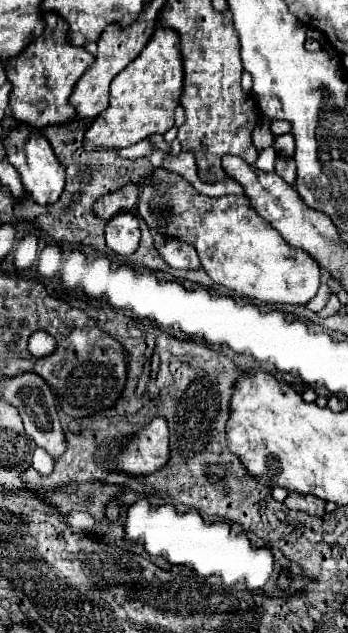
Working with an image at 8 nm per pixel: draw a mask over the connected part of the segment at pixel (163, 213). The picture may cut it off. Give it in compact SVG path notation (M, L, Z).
M155 169L139 195L137 213L151 229L193 245L207 275L237 295L289 305L307 305L317 295L321 269L315 259L307 257L301 249L291 249L275 229L263 225L263 221L251 213L245 195L207 197L195 191L183 177Z

